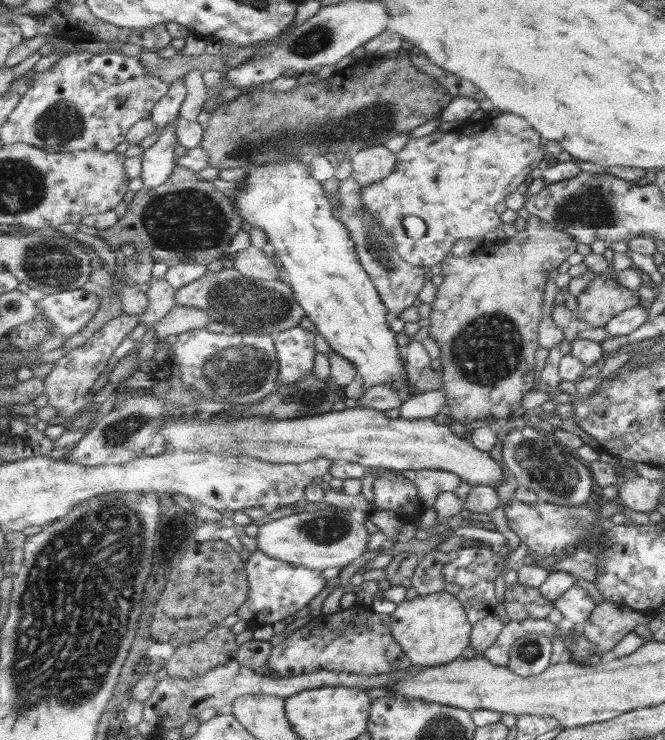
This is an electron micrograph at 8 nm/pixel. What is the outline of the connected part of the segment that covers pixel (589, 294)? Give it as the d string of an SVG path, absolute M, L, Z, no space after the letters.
M608 275L590 280L575 300L577 310L573 315L587 329L603 327L619 312L639 304L636 290L625 288Z

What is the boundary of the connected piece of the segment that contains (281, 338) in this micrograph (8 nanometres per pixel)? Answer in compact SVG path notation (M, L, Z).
M301 326L274 335L279 359L278 384L295 383L314 372L317 335Z

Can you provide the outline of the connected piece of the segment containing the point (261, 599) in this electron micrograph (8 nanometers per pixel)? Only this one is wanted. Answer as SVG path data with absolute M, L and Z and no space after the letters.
M258 547L249 556L246 566L250 591L247 602L241 606L236 616L240 620L244 620L251 628L257 628L257 624L273 625L280 620L283 621L287 616L293 617L295 612L303 610L315 596L319 596L323 592L325 584L328 583L327 579L323 578L321 570L275 560Z

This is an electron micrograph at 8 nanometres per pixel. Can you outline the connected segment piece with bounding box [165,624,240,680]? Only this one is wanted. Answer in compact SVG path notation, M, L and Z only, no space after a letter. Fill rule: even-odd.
M223 624L209 631L203 639L177 647L166 662L165 669L168 675L190 680L221 664L236 660L239 648L237 634Z

